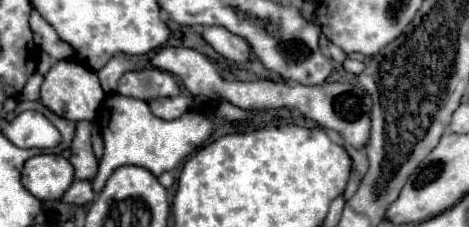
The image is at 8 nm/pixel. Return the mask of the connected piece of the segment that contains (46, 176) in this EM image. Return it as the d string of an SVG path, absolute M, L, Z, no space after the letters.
M39 154L25 162L21 182L39 200L59 200L73 182L73 166L61 154Z

